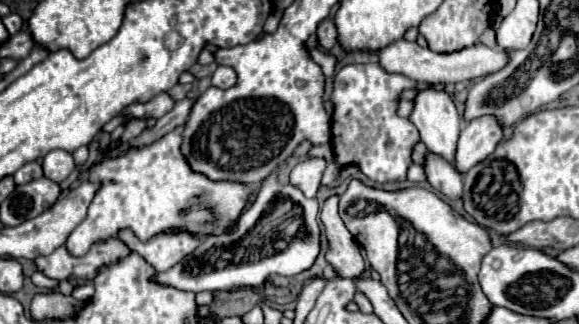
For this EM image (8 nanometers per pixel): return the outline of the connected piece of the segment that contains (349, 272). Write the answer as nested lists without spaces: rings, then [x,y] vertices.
[[[329,198],[321,208],[321,222],[325,226],[325,234],[329,238],[327,262],[333,266],[337,278],[359,278],[365,272],[365,260],[361,256],[361,248],[355,242],[353,234],[345,228],[339,212],[337,198]]]

